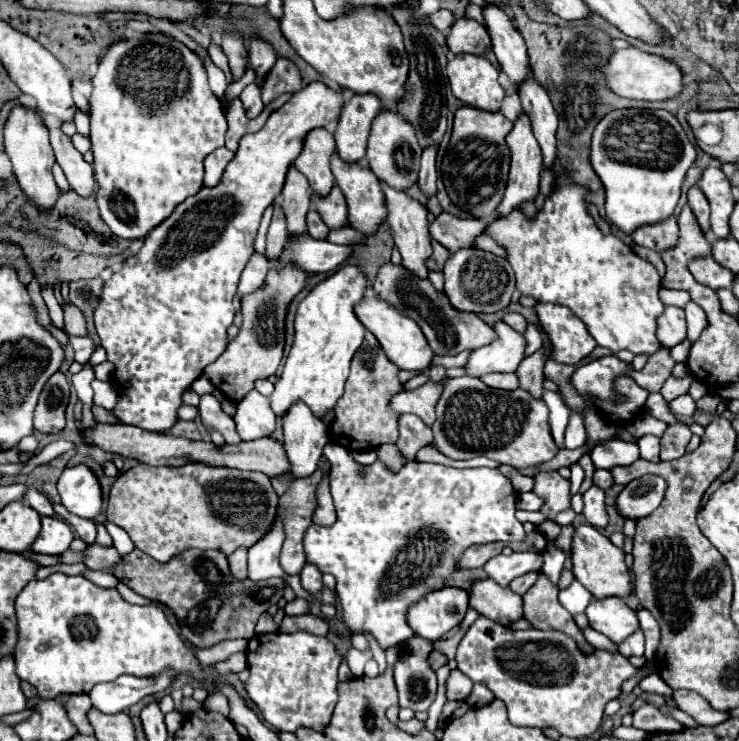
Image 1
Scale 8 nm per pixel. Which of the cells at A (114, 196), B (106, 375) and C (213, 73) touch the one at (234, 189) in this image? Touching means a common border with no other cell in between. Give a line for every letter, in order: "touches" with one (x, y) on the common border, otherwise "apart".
A: touches (173, 210)
B: touches (113, 370)
C: apart

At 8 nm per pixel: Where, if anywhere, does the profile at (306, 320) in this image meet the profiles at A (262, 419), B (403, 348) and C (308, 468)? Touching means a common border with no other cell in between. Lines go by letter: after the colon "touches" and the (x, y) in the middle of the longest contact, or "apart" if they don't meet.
A: touches (271, 408)
B: touches (356, 315)
C: touches (307, 409)

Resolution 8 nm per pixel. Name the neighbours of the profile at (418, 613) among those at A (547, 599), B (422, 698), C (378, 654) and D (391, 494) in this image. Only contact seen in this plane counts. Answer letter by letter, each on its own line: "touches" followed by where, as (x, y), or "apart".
A: apart
B: touches (424, 637)
C: apart
D: touches (415, 602)

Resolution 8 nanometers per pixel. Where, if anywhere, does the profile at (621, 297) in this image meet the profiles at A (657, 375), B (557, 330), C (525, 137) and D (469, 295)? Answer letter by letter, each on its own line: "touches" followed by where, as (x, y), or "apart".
A: touches (655, 352)
B: touches (576, 316)
C: touches (505, 215)
D: touches (513, 271)

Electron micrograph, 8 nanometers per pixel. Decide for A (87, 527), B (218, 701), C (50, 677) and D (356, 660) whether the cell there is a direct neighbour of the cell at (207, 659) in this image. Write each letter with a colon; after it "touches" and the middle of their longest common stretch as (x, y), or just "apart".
A: apart
B: apart
C: touches (197, 658)
D: apart

